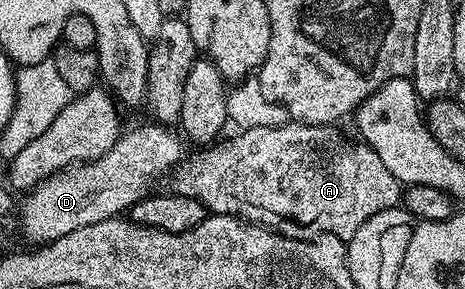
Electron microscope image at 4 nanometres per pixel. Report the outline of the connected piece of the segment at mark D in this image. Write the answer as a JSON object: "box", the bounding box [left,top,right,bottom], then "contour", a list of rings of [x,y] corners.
{"box":[18,125,181,245],"contour":[[[164,125],[152,127],[136,127],[133,131],[125,130],[118,142],[102,157],[89,163],[81,163],[66,171],[59,171],[32,188],[18,203],[18,231],[29,239],[29,244],[43,245],[58,237],[66,237],[66,233],[74,233],[74,229],[86,229],[86,225],[98,225],[98,221],[106,221],[123,216],[139,199],[153,190],[152,182],[169,174],[181,162],[180,139],[175,130]]]}

